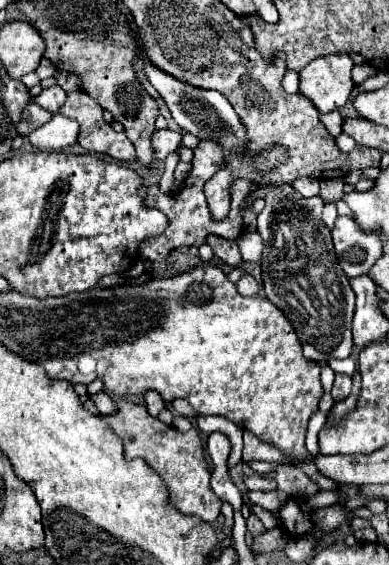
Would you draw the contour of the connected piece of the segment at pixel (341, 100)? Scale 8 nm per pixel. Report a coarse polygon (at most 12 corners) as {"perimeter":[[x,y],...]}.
{"perimeter":[[349,54],[315,58],[299,92],[319,112],[339,110],[353,90]]}

